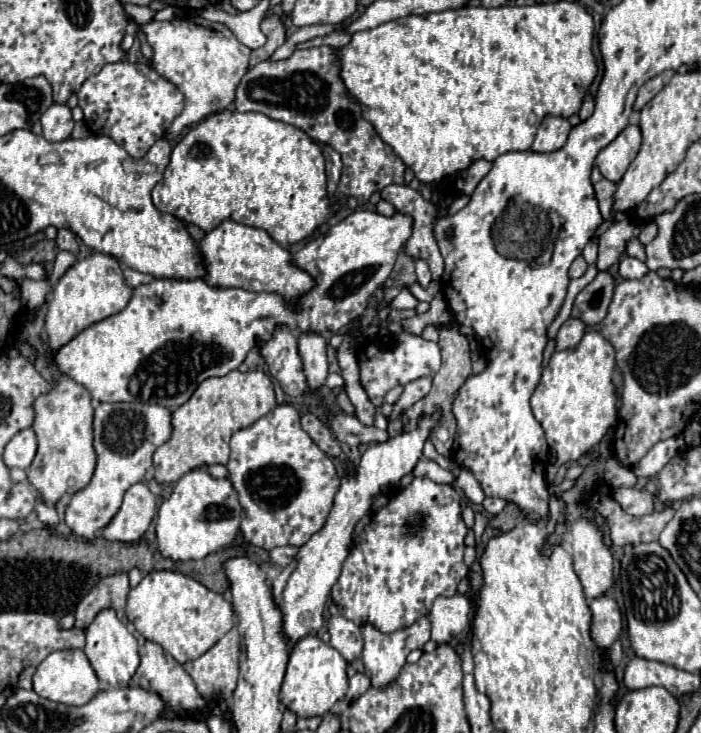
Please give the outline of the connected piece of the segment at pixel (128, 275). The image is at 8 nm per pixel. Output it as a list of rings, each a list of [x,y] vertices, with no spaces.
[[[123,268],[123,276],[125,276],[125,282],[129,288],[137,288],[141,284],[147,284],[149,280],[153,280],[151,274],[143,274],[139,270],[133,270],[133,268]]]

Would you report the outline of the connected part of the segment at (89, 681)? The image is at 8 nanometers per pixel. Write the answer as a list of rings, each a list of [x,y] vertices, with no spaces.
[[[65,650],[65,652],[53,652],[49,654],[39,666],[33,676],[33,690],[47,700],[77,706],[85,704],[85,700],[91,700],[99,692],[99,680],[85,656],[83,650]]]

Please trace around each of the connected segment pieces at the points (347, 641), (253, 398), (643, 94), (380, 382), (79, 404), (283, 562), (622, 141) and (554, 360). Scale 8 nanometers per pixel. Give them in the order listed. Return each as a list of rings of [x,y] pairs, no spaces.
[[[335,614],[329,618],[329,634],[331,634],[331,646],[335,650],[341,652],[341,656],[347,662],[353,662],[357,658],[361,658],[363,652],[363,636],[361,636],[361,628],[349,620],[345,620],[343,616]]]
[[[233,370],[223,378],[209,378],[199,384],[197,392],[173,412],[173,436],[155,452],[155,480],[173,484],[185,472],[211,464],[227,464],[229,440],[237,430],[249,428],[261,416],[277,406],[271,378],[263,370],[239,372]]]
[[[653,76],[651,80],[647,80],[639,88],[639,94],[637,94],[637,100],[635,100],[635,110],[641,110],[661,88],[663,88],[663,78],[661,76]]]
[[[403,330],[401,334],[395,334],[395,342],[391,346],[383,346],[379,342],[371,342],[371,344],[363,346],[357,352],[357,364],[359,364],[361,386],[367,392],[373,406],[379,408],[385,402],[385,396],[391,388],[395,388],[399,384],[405,386],[411,380],[417,380],[423,376],[435,376],[437,370],[441,368],[441,350],[439,350],[437,342],[423,340],[421,336],[415,336],[415,334],[409,334]]]
[[[59,374],[53,390],[41,394],[35,404],[33,430],[37,434],[39,450],[29,466],[29,482],[41,494],[47,504],[55,504],[61,496],[73,494],[85,484],[89,484],[95,470],[95,450],[93,450],[93,406],[91,394],[85,386],[77,384],[73,378]]]
[[[279,546],[279,548],[269,550],[269,558],[271,558],[273,564],[279,564],[281,568],[285,568],[295,558],[297,550],[299,548],[295,548],[295,546]]]
[[[627,126],[609,146],[605,146],[597,156],[597,166],[603,178],[611,182],[619,182],[627,172],[629,164],[637,156],[641,148],[641,132],[639,126]]]
[[[585,332],[583,340],[569,350],[555,352],[543,370],[541,382],[531,396],[531,408],[535,418],[545,430],[547,444],[557,452],[557,462],[575,462],[613,426],[617,418],[615,410],[615,386],[611,374],[615,370],[615,350],[597,332]]]

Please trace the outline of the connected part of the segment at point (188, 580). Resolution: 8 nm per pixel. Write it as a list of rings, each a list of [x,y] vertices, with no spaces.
[[[169,570],[149,572],[131,588],[127,618],[145,640],[163,646],[179,664],[199,658],[233,628],[233,608],[221,594],[211,592],[191,576]]]

